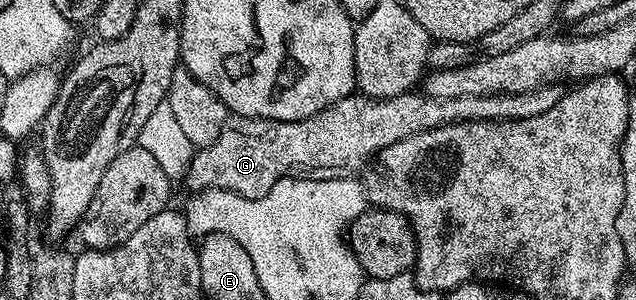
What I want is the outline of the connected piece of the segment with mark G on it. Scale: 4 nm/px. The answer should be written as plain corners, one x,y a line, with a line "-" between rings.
556,83
542,85
528,93
494,93
488,97
461,99
433,99
419,91
382,99
352,95
300,121
270,121
260,117
231,115
225,127
221,127
221,135
217,135
211,145
202,146
194,154
185,177
196,185
196,190
228,189
242,197
265,195
273,183
286,177
350,177
358,174
358,169
366,170
369,162
378,158
382,149
401,139
409,139
409,135
458,121
531,119
533,115
545,115
549,107
557,107
564,92
564,86

